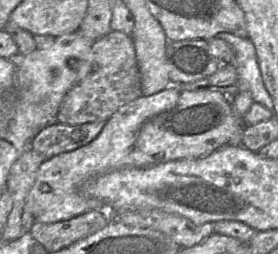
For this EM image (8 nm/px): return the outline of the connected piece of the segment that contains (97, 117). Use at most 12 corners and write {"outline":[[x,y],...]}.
{"outline":[[110,31],[84,61],[56,122],[108,120],[142,96],[131,36]]}

